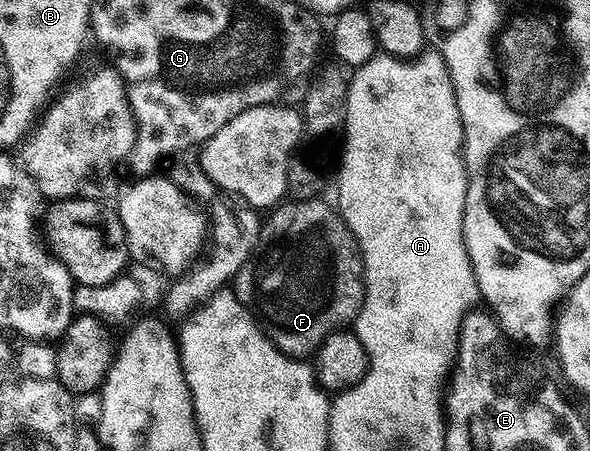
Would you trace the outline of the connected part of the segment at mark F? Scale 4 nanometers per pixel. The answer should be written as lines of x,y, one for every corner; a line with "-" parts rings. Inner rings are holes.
295,198
295,203
283,201
269,212
270,216
265,216
262,232
258,238
258,243
254,247
254,254
249,263
245,267
238,270
237,275
232,280
232,290
238,296
241,303
246,304
251,312
259,320
262,332
270,338
272,342
286,355
295,357
310,357
317,352
319,345
326,340
332,332
345,328
357,316
358,310
362,307
362,299
366,296
366,281
362,273
362,252
358,250
358,243
354,240
354,234
348,229
348,225
338,214
333,206
330,207
326,203
322,203
321,198
303,199

